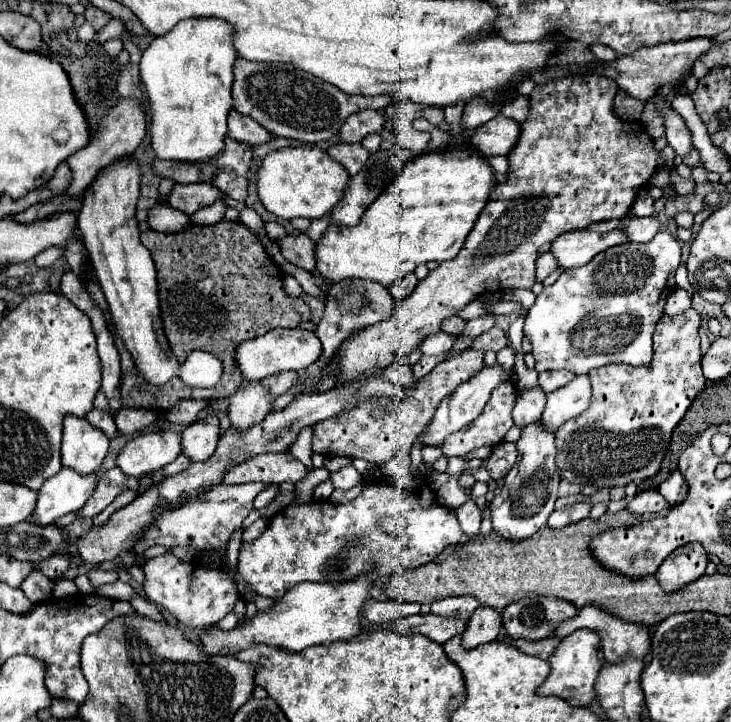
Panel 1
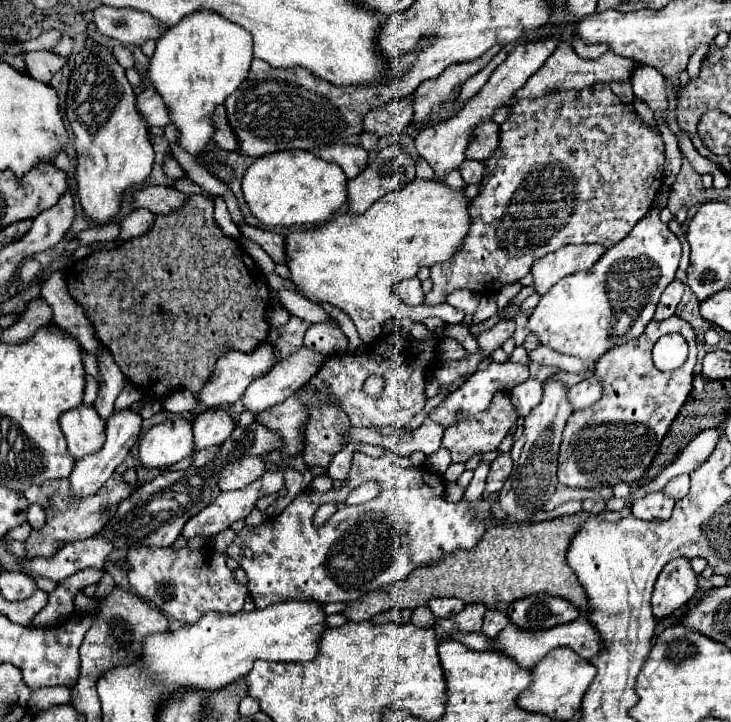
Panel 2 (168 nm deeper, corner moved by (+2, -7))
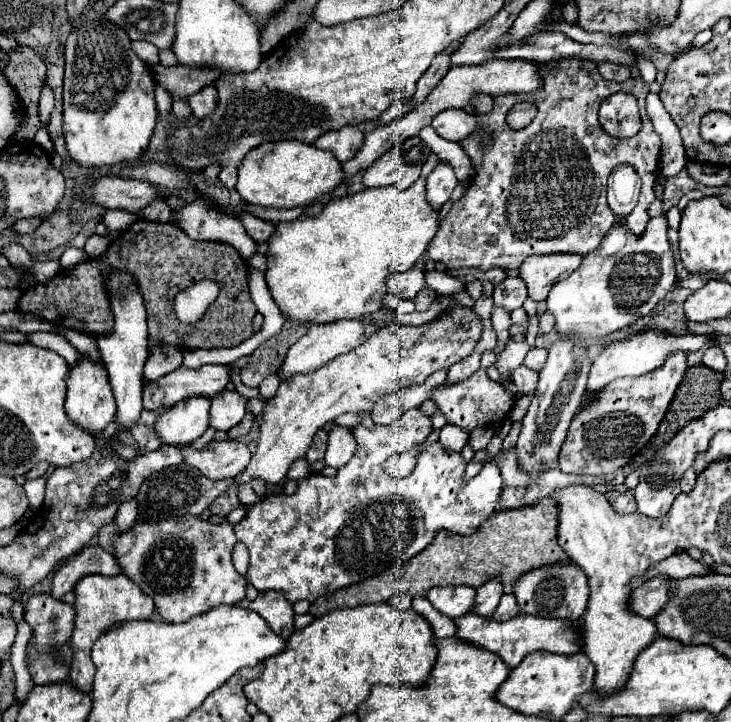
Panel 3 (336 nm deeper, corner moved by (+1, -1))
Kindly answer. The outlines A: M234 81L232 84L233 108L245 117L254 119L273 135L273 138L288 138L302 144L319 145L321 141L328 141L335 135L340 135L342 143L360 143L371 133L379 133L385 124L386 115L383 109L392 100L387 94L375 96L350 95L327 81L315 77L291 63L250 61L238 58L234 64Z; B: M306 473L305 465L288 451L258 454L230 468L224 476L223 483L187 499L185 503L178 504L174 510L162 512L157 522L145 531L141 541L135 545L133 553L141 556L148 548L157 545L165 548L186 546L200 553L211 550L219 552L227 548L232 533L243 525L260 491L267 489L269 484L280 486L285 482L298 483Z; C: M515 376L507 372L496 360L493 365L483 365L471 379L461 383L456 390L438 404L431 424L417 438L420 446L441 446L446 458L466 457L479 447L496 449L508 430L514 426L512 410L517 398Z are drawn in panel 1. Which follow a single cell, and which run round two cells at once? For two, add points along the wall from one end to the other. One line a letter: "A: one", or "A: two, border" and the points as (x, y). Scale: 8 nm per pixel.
A: two, border (382, 110), (363, 109), (354, 112), (341, 125), (338, 131), (339, 134)
B: two, border (223, 483), (240, 484), (261, 481), (268, 484)
C: two, border (513, 383), (502, 382), (491, 393), (480, 414), (459, 430), (450, 433), (441, 445)

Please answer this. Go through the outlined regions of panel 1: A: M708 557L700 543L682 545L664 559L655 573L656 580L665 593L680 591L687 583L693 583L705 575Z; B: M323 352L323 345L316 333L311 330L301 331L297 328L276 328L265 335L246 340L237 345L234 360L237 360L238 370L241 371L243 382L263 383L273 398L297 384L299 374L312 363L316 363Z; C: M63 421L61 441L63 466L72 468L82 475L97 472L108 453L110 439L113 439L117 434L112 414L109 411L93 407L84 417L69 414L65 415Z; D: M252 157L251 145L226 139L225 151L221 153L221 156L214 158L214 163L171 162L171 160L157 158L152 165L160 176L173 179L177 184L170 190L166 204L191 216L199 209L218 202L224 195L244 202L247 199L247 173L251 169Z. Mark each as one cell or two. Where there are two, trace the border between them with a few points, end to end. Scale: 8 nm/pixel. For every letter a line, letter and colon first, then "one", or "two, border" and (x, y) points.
A: one
B: two, border (298, 374), (295, 371), (283, 371), (265, 376), (262, 379)
C: two, border (86, 416), (87, 420), (109, 439)
D: two, border (177, 184), (179, 182), (207, 182), (214, 185), (224, 194)

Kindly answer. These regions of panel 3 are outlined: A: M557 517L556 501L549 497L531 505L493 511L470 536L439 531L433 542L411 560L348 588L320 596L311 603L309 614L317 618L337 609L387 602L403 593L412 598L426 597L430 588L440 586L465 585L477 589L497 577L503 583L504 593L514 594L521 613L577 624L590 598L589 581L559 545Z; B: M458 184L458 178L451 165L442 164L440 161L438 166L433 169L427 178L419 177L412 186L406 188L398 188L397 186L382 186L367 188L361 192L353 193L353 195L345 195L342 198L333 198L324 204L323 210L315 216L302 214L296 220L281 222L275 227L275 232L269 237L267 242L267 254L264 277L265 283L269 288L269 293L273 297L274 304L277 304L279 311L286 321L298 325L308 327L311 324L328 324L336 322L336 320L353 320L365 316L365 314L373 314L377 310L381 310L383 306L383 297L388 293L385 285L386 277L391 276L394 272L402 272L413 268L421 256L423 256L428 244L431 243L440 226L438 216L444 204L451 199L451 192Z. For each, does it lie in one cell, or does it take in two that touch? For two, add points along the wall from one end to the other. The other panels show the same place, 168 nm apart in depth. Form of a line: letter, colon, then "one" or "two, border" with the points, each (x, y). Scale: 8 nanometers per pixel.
A: two, border (570, 561), (546, 563), (526, 571), (514, 582), (511, 589), (512, 592)
B: two, border (426, 178), (425, 202), (433, 210), (439, 211)

